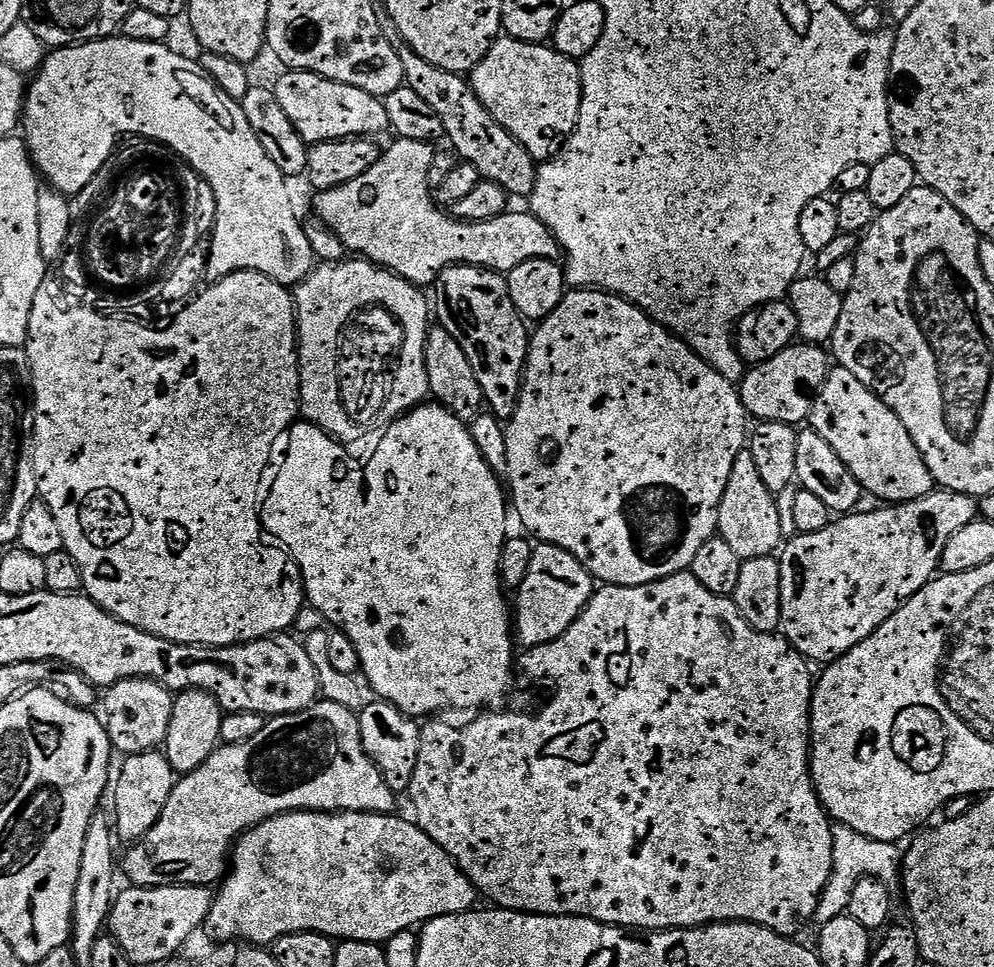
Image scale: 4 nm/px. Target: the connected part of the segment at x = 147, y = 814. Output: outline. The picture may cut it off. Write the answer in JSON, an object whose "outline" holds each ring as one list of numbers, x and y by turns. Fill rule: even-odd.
{"outline":[[153,750,151,752,140,752,137,756,129,756,123,761,124,769,120,772,120,781,115,781,114,792,116,788,116,824,114,823,114,832,117,837,128,842,139,842,143,840,148,831,160,820,162,810,174,790,178,773,172,769,167,755,163,751]]}

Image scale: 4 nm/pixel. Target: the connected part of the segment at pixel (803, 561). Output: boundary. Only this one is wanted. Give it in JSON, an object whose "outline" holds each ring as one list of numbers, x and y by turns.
{"outline":[[935,490,929,496,921,497,918,500,897,503,895,506,880,506,877,512,864,512,857,510,851,514,844,514,835,522,828,524,826,530,817,532,802,532,792,537,783,545,782,560,787,567,783,569,784,583,784,622,782,625,783,635,789,644,809,661,824,660,823,662,839,661,850,650,854,650,866,638,870,638,887,622,895,612,901,608,914,594,923,590,930,581,937,575,940,568,940,560,947,544,964,527,970,526,978,520,978,500,975,496,967,496,961,492,949,492,947,490]]}

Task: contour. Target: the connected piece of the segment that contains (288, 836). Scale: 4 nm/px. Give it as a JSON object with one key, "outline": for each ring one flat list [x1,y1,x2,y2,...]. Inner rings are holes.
{"outline":[[284,812,281,816,272,816,271,819,262,822,258,827,251,828,251,830,245,832,234,845,234,851,230,856,230,867,222,883,219,885,218,893,215,895,215,902,207,918,206,928,208,932,211,933,211,936,215,941,243,942,248,946,272,946,275,945,276,941,281,940,282,937,289,936,290,934,298,934,299,932,317,932,323,936,333,937,340,942,346,940,361,940,362,942,370,942,371,944,380,944,381,942,385,942,384,940,392,940,395,936,402,935,407,928,412,928,415,924,417,924,417,926,423,926,434,918,442,918,443,916,458,914,459,912,473,911,473,909,477,907,476,900,478,901,478,893,475,886,466,878,464,871,448,857,446,850,442,850,442,846,438,846,434,843,434,841,421,830,419,824,413,822,411,819,408,819,409,821,399,820,398,817,399,815,396,814,381,814,379,812]]}

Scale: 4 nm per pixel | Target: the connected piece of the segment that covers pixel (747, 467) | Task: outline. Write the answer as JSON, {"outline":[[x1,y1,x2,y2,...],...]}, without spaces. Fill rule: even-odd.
{"outline":[[745,450,735,462,726,494,720,503,719,539,725,540,741,561,770,556,781,551,785,543,784,520,780,517,777,497,766,486,758,472,751,451]]}

